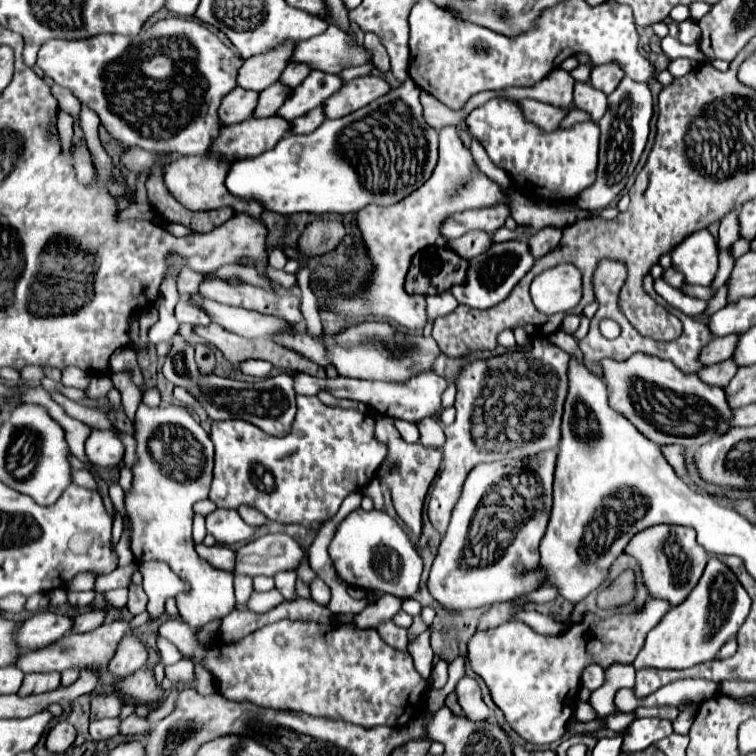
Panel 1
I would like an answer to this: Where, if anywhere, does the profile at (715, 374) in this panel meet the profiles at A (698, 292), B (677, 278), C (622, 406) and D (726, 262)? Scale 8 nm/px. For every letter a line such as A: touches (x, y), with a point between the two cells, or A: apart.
A: apart
B: apart
C: touches (708, 381)
D: apart

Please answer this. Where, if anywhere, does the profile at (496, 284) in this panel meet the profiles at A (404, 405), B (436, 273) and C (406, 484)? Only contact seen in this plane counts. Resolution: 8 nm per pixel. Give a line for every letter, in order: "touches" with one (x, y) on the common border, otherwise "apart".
A: apart
B: touches (465, 278)
C: apart

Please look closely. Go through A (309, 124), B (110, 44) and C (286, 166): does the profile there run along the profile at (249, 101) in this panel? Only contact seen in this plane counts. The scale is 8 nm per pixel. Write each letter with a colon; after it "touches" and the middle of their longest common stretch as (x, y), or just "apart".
A: apart
B: touches (220, 105)
C: apart

